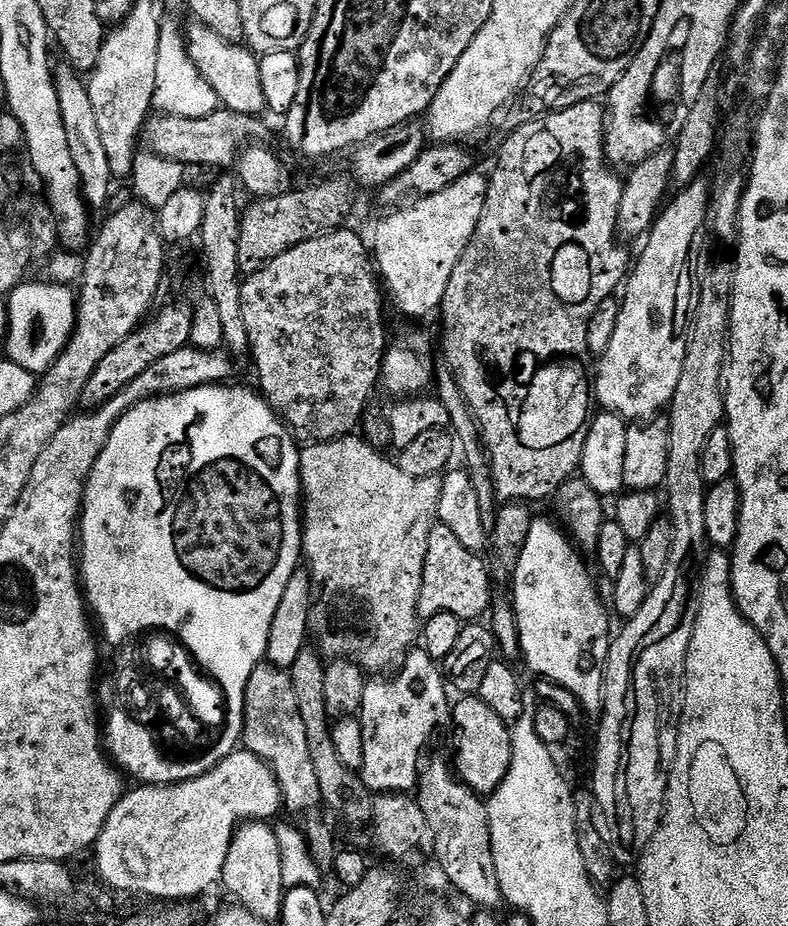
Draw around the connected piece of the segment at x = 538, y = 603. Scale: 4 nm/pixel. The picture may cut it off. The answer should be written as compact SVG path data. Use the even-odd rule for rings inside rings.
M533 519L522 558L518 558L518 570L510 584L522 660L528 663L530 671L537 672L540 680L549 680L570 690L585 713L596 718L604 707L604 667L610 643L609 609L606 604L604 609L587 566L580 561L581 553L553 524Z

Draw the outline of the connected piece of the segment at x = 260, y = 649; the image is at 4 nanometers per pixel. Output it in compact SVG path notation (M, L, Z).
M205 386L173 396L155 396L152 400L138 402L114 426L102 454L98 454L98 462L94 462L88 484L84 487L84 506L80 510L78 525L78 571L86 603L91 615L98 621L103 639L122 640L123 636L128 636L128 632L148 629L148 624L168 624L168 630L180 632L180 636L184 636L188 644L192 644L196 656L204 660L204 664L190 660L188 664L163 666L162 675L159 678L151 678L147 685L146 690L152 697L149 698L148 704L139 705L140 715L134 722L124 720L124 716L106 720L106 748L111 759L118 765L121 773L129 777L132 775L136 782L143 782L148 786L193 780L198 778L201 772L216 768L221 757L237 751L244 735L246 682L250 682L250 674L254 674L254 670L268 655L270 622L274 622L274 610L278 610L278 602L282 602L282 593L286 591L286 582L290 582L302 560L301 445L259 391L228 387L232 386Z

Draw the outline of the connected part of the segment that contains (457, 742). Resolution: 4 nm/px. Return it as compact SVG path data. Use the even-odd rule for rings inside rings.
M479 695L475 696L466 696L460 699L457 699L451 705L450 708L450 729L452 728L452 744L456 747L456 764L454 760L454 771L461 784L466 785L468 788L471 788L473 792L480 798L487 798L492 795L493 792L498 790L498 786L506 778L506 770L510 770L510 758L512 757L512 734L509 728L509 725L502 722L502 718L498 718L498 714L494 714L494 710L490 710L490 706L486 706L486 702L480 700Z

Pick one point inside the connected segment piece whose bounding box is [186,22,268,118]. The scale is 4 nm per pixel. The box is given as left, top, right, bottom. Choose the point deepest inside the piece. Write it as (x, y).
(232, 70)

